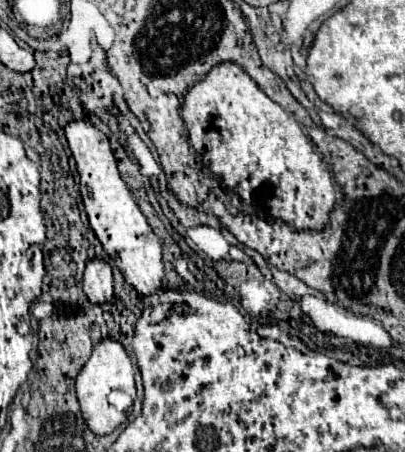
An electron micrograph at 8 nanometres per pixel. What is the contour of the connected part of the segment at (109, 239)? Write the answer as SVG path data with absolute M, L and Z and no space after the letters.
M73 120L75 124L65 126L65 136L71 148L71 154L77 162L77 170L81 176L81 198L85 204L85 212L89 218L95 236L99 238L103 250L119 264L125 280L141 294L153 294L161 286L161 278L165 276L161 262L161 240L151 230L147 218L139 210L133 200L127 184L121 180L117 170L117 160L109 146L109 138L93 126L89 120Z

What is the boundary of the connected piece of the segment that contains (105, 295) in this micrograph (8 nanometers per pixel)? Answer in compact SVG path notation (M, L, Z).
M87 260L83 274L83 292L95 304L105 304L113 298L113 274L111 266L105 260Z

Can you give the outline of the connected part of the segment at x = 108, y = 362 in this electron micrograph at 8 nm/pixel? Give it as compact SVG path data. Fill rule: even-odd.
M103 338L99 344L93 346L93 354L89 362L83 366L83 370L75 380L75 390L77 390L83 418L93 434L99 436L109 434L127 418L127 410L133 406L135 400L133 374L135 370L131 358L127 356L127 350L123 348L121 342Z

